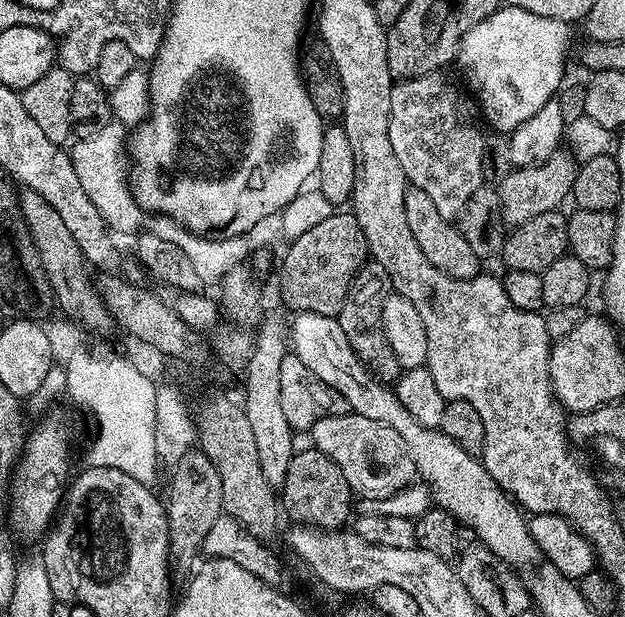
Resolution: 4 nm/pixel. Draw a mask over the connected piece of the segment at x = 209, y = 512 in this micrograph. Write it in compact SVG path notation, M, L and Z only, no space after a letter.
M199 449L187 451L171 468L172 480L168 483L166 506L168 509L168 528L170 529L170 549L172 555L192 555L204 546L210 525L218 521L222 505L222 481L204 452Z

